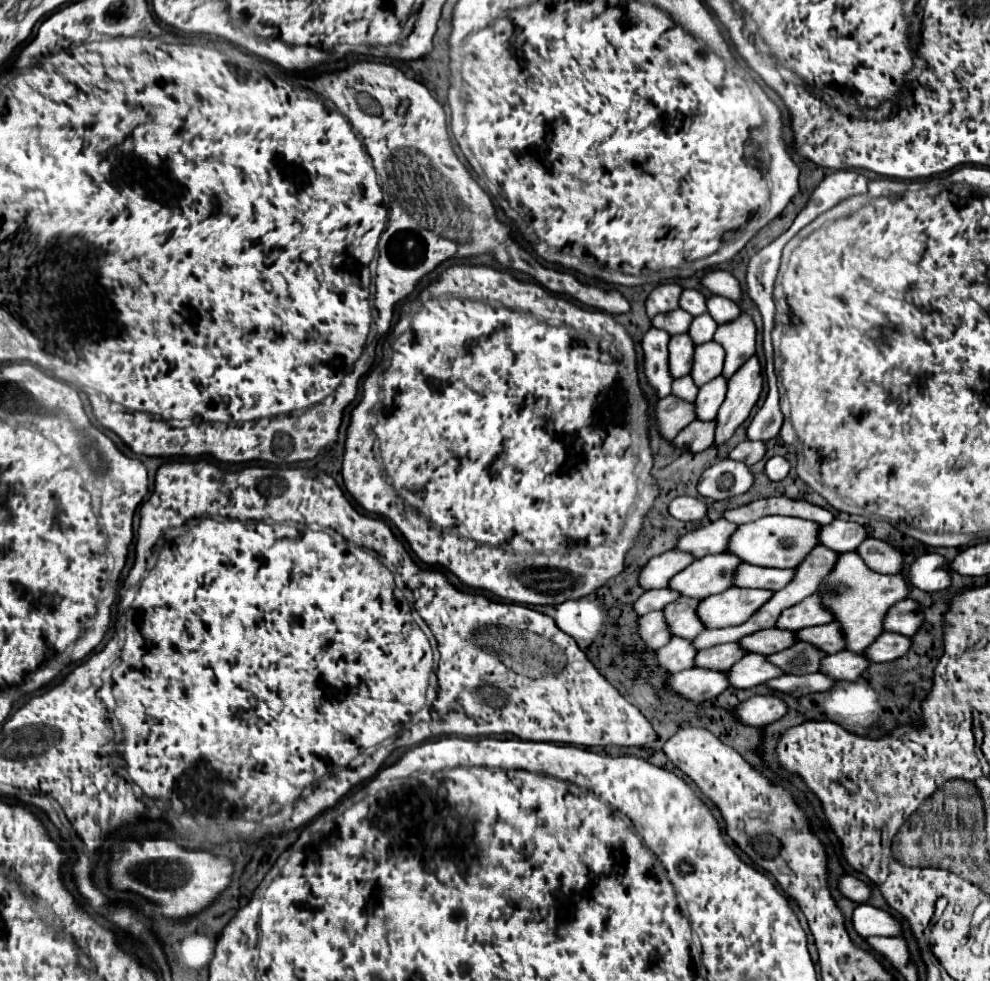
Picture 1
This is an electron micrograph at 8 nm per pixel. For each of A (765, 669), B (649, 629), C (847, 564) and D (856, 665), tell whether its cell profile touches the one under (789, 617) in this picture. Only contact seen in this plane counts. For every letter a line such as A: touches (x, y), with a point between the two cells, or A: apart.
A: apart
B: apart
C: touches (825, 606)
D: apart

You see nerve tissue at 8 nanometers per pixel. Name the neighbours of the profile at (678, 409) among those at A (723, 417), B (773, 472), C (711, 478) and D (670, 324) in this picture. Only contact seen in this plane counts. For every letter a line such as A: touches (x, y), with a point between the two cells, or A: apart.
A: apart
B: apart
C: apart
D: apart

